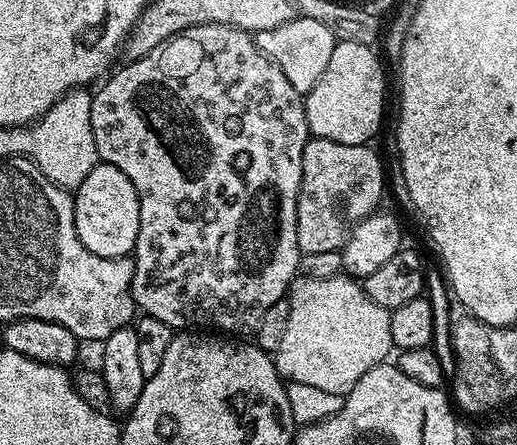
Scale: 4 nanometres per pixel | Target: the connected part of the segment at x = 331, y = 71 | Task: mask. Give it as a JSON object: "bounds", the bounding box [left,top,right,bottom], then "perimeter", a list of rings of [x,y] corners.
{"bounds":[305,41,387,145],"perimeter":[[[357,41],[336,42],[329,66],[321,73],[321,81],[305,95],[307,129],[314,138],[341,141],[341,145],[372,142],[371,138],[383,123],[383,98],[387,95],[383,67],[375,53],[370,47],[357,45]]]}

